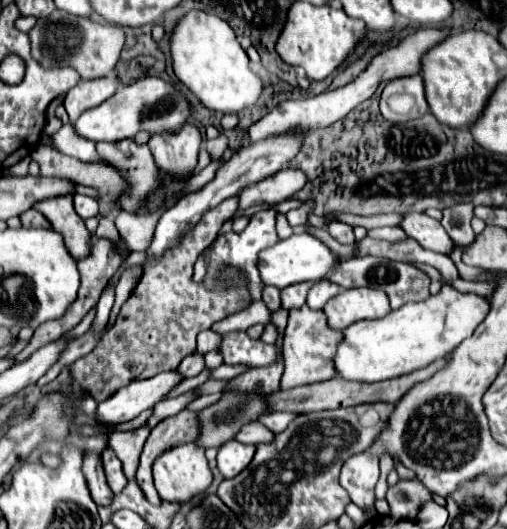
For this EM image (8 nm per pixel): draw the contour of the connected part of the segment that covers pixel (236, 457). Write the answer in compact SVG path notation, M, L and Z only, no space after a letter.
M234 439L224 443L218 449L218 469L224 477L236 477L254 457L256 447L254 445L244 445Z

